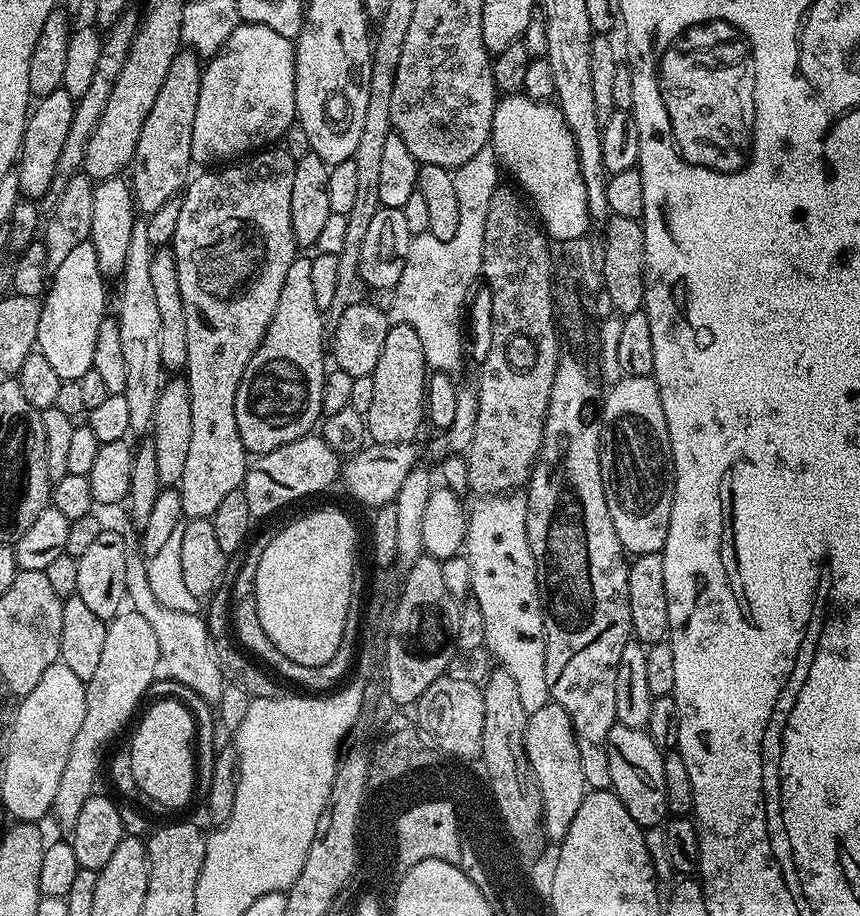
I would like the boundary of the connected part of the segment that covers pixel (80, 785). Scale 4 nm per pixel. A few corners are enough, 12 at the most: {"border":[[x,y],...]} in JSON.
{"border":[[126,608],[107,625],[85,717],[51,815],[76,825],[108,743],[159,671],[158,641]]}

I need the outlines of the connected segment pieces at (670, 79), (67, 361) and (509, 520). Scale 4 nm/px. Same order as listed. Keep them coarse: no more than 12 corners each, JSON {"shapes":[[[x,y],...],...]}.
{"shapes":[[[728,16],[684,24],[652,84],[684,168],[752,169],[756,47]],[[86,239],[51,273],[36,348],[61,382],[92,368],[106,278]],[[527,499],[467,513],[483,647],[530,713],[550,702]]]}

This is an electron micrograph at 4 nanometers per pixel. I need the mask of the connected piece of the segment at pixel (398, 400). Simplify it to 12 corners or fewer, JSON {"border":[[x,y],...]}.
{"border":[[392,324],[366,413],[377,444],[415,441],[426,420],[422,341]]}

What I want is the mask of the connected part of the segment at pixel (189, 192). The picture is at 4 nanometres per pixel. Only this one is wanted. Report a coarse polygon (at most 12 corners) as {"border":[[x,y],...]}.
{"border":[[283,146],[183,189],[185,517],[248,473],[238,382],[298,255]]}

